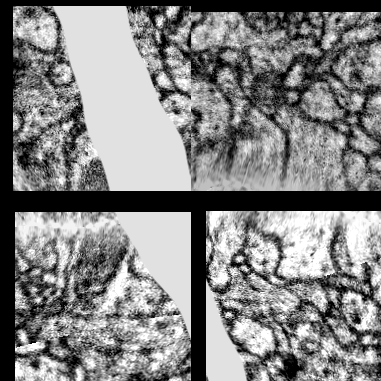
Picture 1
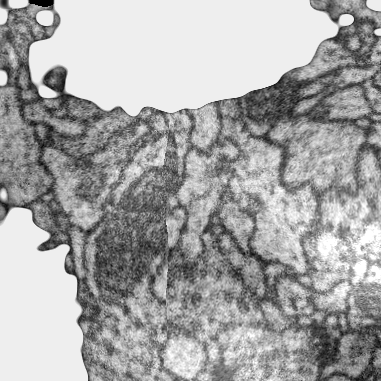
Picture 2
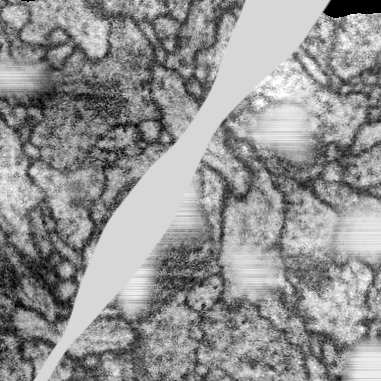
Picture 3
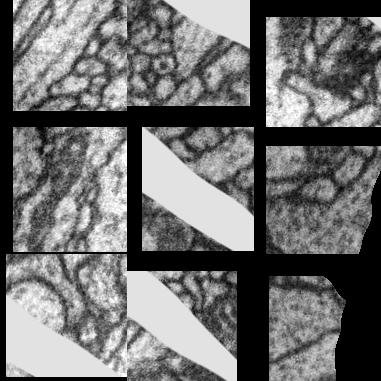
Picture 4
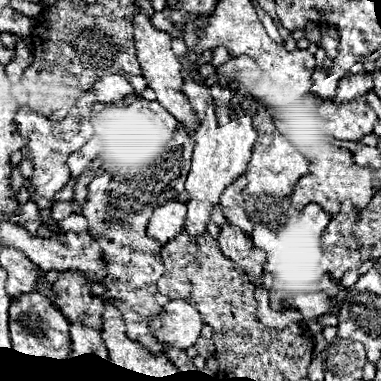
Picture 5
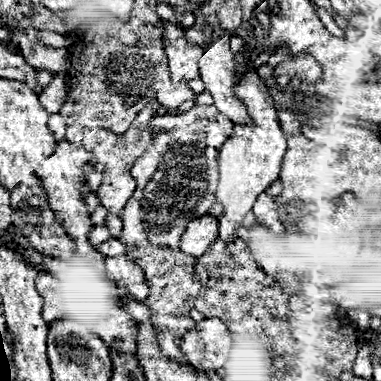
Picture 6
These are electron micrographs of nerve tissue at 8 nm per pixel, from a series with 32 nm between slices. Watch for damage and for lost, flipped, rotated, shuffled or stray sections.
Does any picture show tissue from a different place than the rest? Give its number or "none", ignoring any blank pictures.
4

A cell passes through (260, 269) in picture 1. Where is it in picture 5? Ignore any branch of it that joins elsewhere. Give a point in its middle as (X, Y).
(232, 202)

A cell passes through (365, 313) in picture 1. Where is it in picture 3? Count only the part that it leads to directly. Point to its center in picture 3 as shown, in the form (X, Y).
(342, 362)

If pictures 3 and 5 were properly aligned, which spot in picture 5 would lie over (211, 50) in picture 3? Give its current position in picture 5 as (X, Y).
(207, 19)

